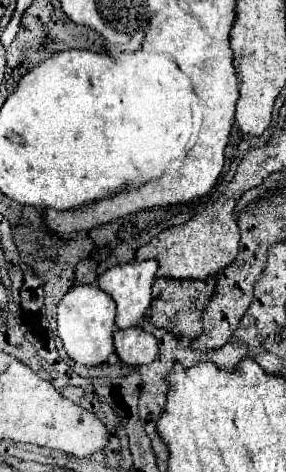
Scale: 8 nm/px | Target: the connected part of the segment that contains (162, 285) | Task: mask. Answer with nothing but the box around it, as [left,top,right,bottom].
[146,278,216,340]

